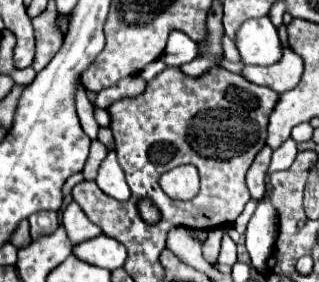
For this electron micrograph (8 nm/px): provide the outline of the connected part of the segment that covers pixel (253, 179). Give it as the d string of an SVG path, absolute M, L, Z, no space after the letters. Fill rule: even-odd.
M266 145L254 159L254 163L250 165L248 173L246 173L246 185L250 189L250 197L254 201L260 201L264 197L264 173L268 169L268 163L270 163L270 157L272 157L272 149Z

